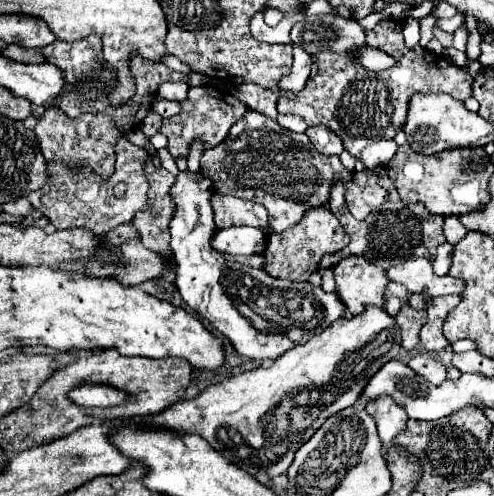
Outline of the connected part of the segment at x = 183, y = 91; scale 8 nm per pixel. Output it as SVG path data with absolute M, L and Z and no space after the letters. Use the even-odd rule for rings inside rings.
M164 82L164 84L160 84L158 94L156 94L156 96L160 96L160 98L177 102L186 100L187 95L188 84L184 84L184 82Z

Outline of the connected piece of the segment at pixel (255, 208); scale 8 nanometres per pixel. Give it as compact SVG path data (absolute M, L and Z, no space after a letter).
M214 194L212 196L212 206L214 206L214 220L216 226L228 228L228 226L254 226L266 232L270 236L270 226L268 226L268 212L262 208L262 204L242 200L236 196L224 196L224 194Z

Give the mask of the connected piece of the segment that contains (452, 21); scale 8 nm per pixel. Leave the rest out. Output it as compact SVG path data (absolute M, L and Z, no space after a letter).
M457 13L455 16L449 19L438 19L437 25L440 29L448 33L454 33L456 29L464 23L464 15Z

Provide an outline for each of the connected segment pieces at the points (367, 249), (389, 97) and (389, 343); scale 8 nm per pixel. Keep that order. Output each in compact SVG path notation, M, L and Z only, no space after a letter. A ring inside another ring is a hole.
M336 182L332 186L330 192L330 200L328 200L328 210L340 218L342 228L348 232L350 236L350 244L348 244L348 252L350 256L364 256L366 260L374 262L374 264L384 264L384 266L392 266L392 264L400 264L404 260L412 260L412 258L428 258L434 260L436 256L436 248L446 242L442 226L444 226L444 218L438 214L430 214L426 212L424 204L402 204L398 200L398 194L392 192L390 194L390 202L386 204L386 210L366 218L366 220L356 220L346 206L344 200L344 186L342 182Z
M384 18L380 20L372 30L366 30L366 44L370 44L370 48L378 48L390 56L396 56L396 64L394 68L386 70L386 72L366 72L362 68L362 64L358 64L358 60L354 60L354 56L336 56L336 52L316 52L312 56L312 74L306 82L306 86L294 94L294 98L286 98L280 96L278 100L278 112L280 114L296 114L302 116L308 126L312 126L312 122L322 122L324 126L328 126L334 134L338 134L344 142L344 148L358 158L358 154L372 142L376 140L384 140L384 138L394 138L398 130L402 130L402 126L406 124L406 112L408 112L408 102L414 94L436 94L436 92L446 92L452 94L456 100L464 102L466 98L472 96L472 84L474 78L468 74L468 70L452 64L450 60L446 60L444 56L434 56L430 54L426 48L416 46L414 50L406 48L404 44L404 36L402 36L402 22L400 20L392 20L392 18Z
M368 306L360 316L352 316L350 320L338 318L306 344L284 352L270 366L264 364L256 370L224 378L196 398L182 400L142 420L174 432L198 434L248 474L256 476L258 470L264 470L274 478L288 470L296 450L310 440L326 416L358 402L366 380L386 362L394 360L398 352L400 332L396 320L384 308ZM236 432L240 438L236 438Z

